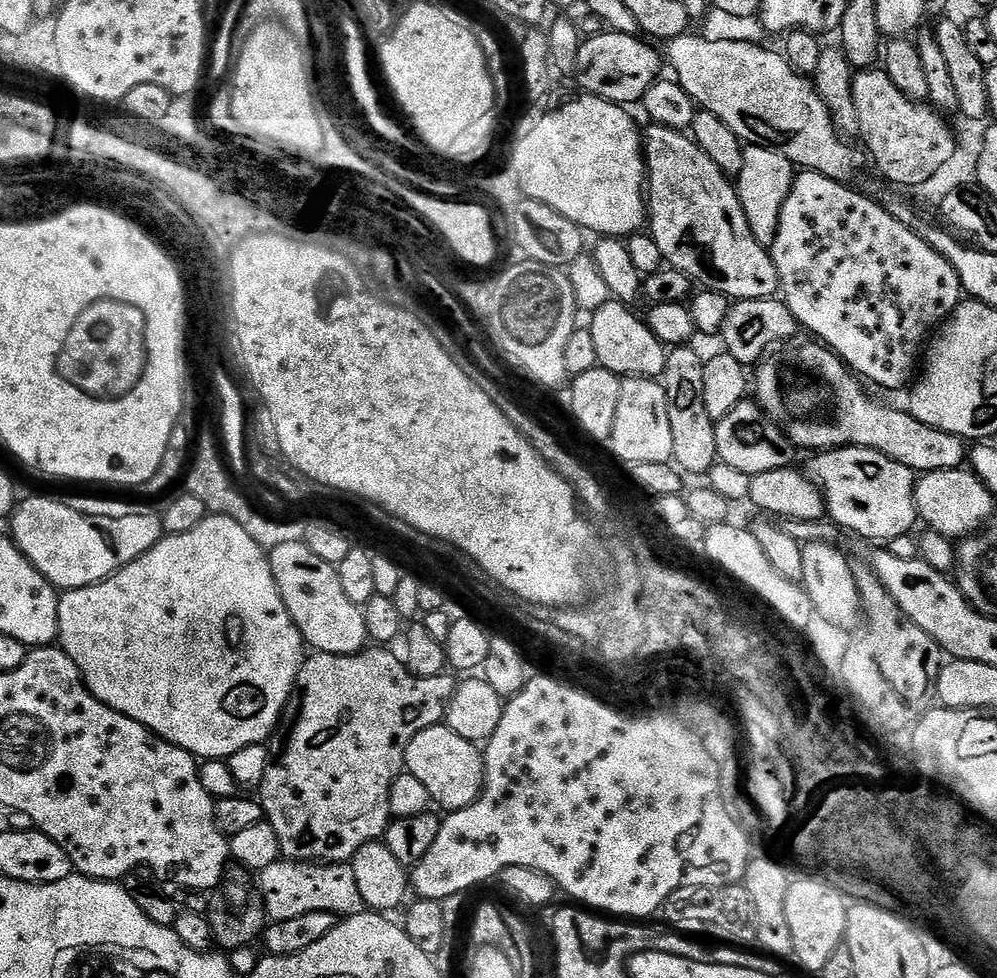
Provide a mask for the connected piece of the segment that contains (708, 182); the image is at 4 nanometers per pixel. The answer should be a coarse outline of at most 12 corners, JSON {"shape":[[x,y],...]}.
{"shape":[[642,132],[664,264],[732,302],[780,292],[735,183],[691,135]]}

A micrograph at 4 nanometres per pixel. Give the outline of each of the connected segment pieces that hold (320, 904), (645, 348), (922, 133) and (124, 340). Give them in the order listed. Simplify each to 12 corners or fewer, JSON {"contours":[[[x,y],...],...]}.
{"contours":[[[278,859],[258,874],[265,917],[365,912],[351,863]],[[613,298],[591,313],[598,365],[663,377],[666,348]],[[887,72],[852,77],[859,139],[904,189],[951,162],[947,119]],[[84,304],[56,364],[68,388],[120,404],[152,360],[140,304]]]}

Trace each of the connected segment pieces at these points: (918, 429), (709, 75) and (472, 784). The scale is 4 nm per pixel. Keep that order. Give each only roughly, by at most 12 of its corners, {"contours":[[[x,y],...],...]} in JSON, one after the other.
{"contours":[[[789,339],[755,403],[797,449],[869,448],[917,474],[963,436],[864,393],[831,348]],[[748,40],[663,45],[677,84],[745,145],[851,181],[809,77]],[[444,722],[406,746],[404,766],[446,812],[484,789],[484,757]]]}

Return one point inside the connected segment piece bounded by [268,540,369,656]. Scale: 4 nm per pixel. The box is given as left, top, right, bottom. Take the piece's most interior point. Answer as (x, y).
(328, 621)

